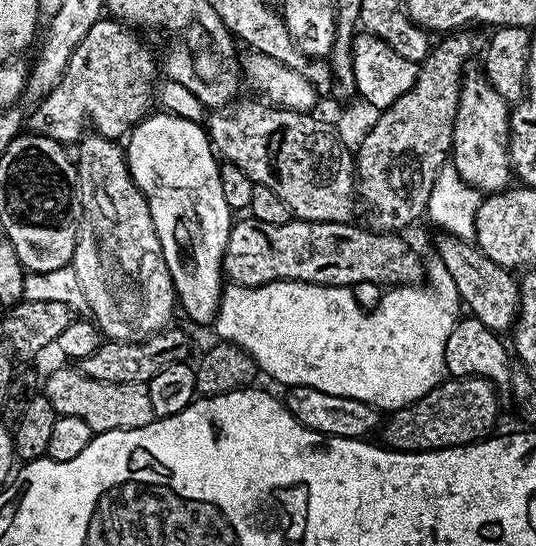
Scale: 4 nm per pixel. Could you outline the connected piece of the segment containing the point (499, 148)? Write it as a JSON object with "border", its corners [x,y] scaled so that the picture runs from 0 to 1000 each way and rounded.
{"border":[[[888,134],[864,147],[858,183],[851,194],[851,220],[843,229],[841,304],[879,342],[897,353],[942,348],[957,326],[948,289],[951,192],[912,154],[901,136]]]}

